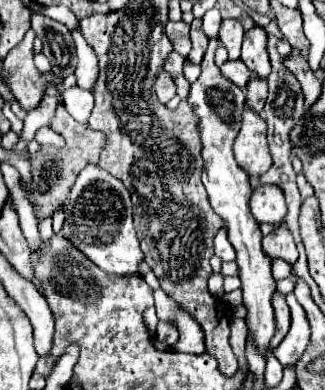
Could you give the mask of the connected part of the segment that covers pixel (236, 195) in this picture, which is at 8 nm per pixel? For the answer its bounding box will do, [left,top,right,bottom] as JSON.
[188,39,276,353]

